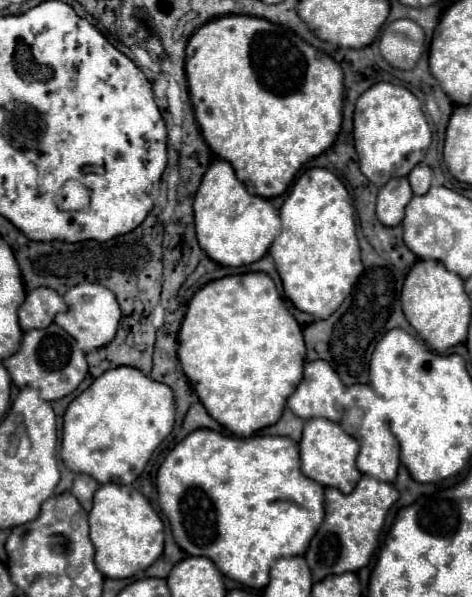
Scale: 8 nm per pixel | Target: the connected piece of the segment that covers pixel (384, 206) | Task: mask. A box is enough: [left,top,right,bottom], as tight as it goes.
[377,177,413,227]

